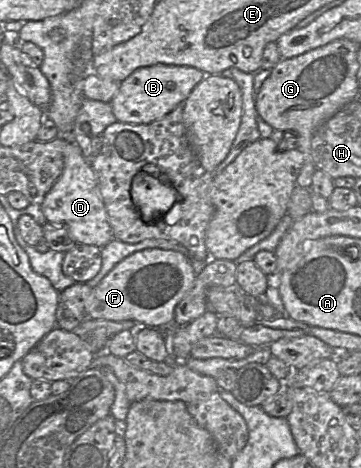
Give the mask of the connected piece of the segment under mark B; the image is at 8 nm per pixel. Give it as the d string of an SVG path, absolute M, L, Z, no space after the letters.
M154 64L135 69L120 82L119 89L110 101L117 121L147 124L162 118L178 104L183 103L192 89L205 77L196 67Z

